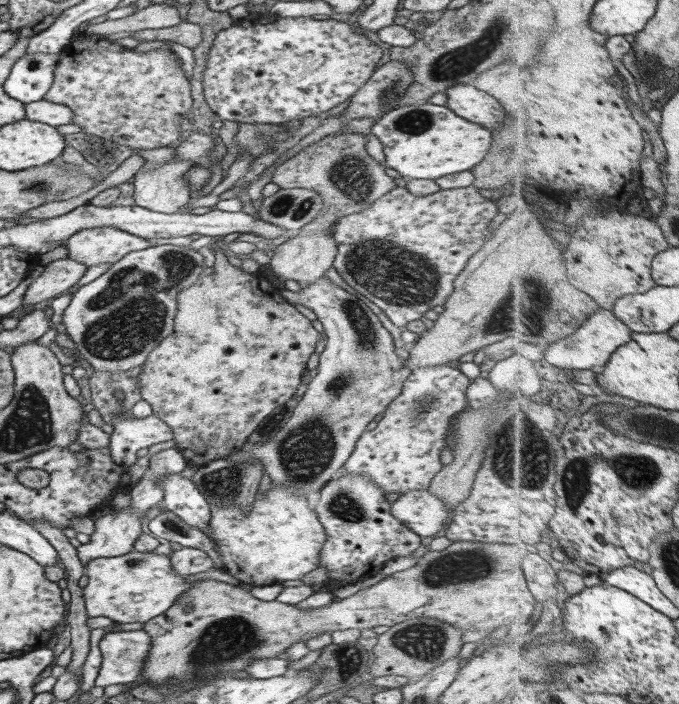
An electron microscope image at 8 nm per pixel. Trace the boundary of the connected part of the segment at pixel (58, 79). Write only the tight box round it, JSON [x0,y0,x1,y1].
[43,33,192,149]

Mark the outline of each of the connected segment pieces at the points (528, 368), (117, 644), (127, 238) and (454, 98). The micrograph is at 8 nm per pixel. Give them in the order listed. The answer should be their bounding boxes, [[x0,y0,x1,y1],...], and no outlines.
[[487,357,543,396],[93,629,150,688],[65,225,149,267],[444,83,505,124]]

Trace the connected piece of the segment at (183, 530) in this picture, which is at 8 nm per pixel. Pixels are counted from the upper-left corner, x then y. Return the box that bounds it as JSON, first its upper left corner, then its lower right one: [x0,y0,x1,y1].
[147,509,224,570]

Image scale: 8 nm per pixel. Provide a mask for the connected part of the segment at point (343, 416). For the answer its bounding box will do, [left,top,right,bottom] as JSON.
[240,275,410,498]

